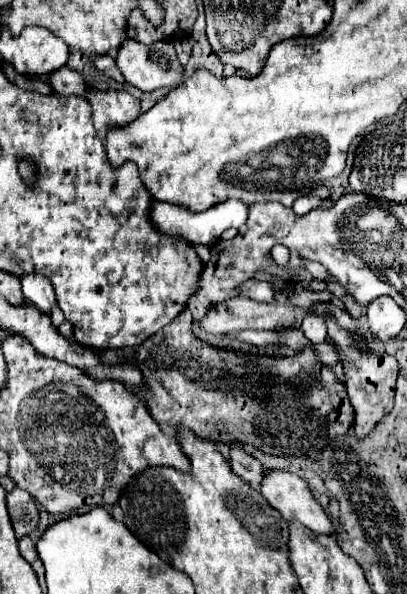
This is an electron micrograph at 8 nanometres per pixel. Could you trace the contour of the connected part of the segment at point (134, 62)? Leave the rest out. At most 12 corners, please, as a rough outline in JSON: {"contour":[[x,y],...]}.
{"contour":[[169,39],[119,45],[115,63],[141,91],[175,87],[183,67]]}

